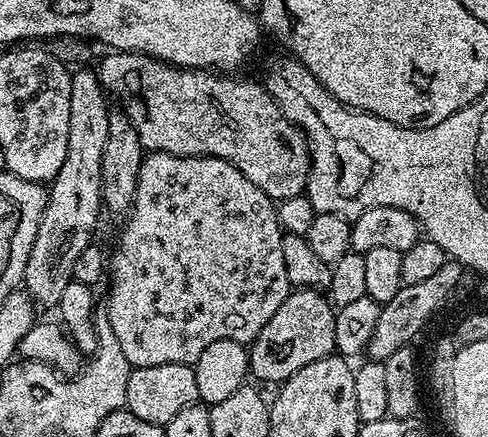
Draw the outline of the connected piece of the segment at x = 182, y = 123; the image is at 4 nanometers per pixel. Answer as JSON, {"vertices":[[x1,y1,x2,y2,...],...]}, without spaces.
{"vertices":[[113,50,105,55,109,56,102,58,95,71,101,79,102,88,116,103,117,100,121,103,118,104,120,111,125,112,131,126,139,130,142,148,176,156,214,156,223,162,231,162,231,166,251,178,251,182,255,182,255,186,259,186,259,190,275,202,304,193,309,185,309,141,304,132,281,113,264,83,236,80,236,75,218,74,203,68,176,68,174,64,164,64,162,60,144,56,142,52]]}

